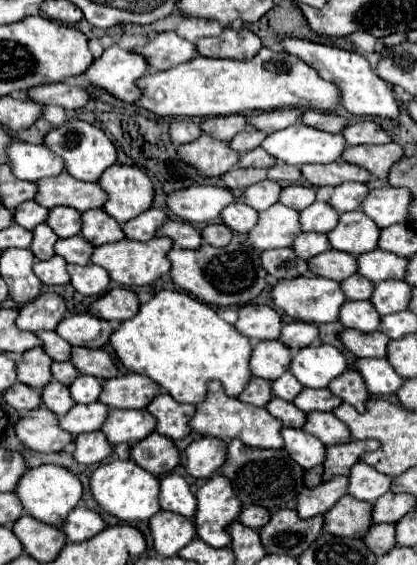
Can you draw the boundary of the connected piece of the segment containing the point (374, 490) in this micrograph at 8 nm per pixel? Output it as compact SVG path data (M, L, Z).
M364 461L356 463L356 467L352 467L352 471L350 471L348 493L356 499L376 503L376 499L382 497L384 493L388 493L390 487L392 487L392 479L388 475L376 471L374 467L370 467Z

